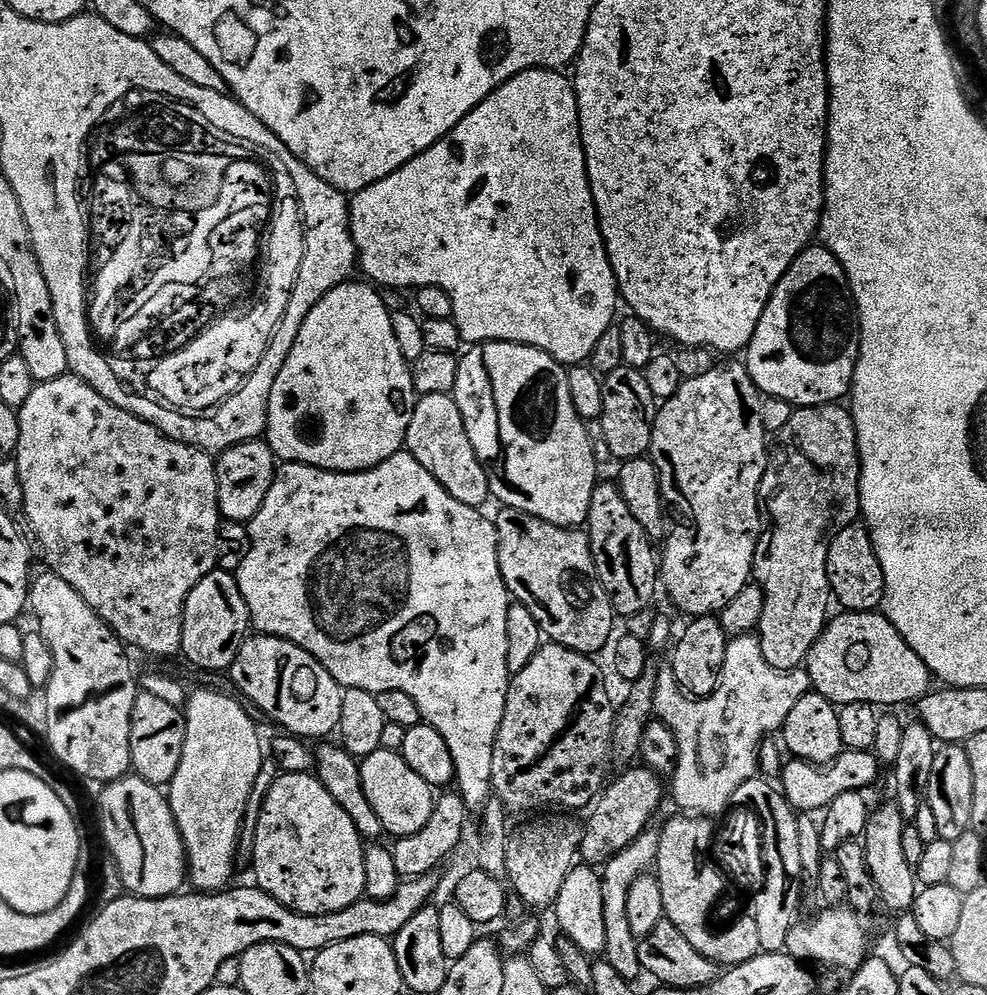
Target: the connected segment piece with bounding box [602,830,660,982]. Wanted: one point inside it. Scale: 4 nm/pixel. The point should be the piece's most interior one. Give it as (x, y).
(621, 950)

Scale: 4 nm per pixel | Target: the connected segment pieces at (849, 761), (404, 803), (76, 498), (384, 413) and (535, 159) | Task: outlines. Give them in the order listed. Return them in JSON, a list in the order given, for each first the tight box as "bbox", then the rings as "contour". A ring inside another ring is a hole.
[{"bbox":[782,751,882,814],"contour":[[[845,751],[832,764],[808,764],[804,760],[789,759],[782,769],[782,791],[792,807],[804,814],[812,814],[815,808],[827,809],[838,794],[864,792],[880,776],[882,765],[872,752]]]},{"bbox":[360,747,437,838],"contour":[[[380,747],[377,752],[360,760],[362,774],[362,790],[366,790],[366,798],[370,798],[370,806],[374,806],[378,818],[382,821],[385,833],[392,838],[418,834],[430,822],[430,814],[434,814],[437,793],[410,766],[406,766],[404,757],[398,752],[391,752]]]},{"bbox":[14,374,222,656],"contour":[[[71,374],[62,378],[54,378],[50,382],[39,382],[36,388],[26,398],[24,405],[18,409],[20,417],[20,433],[18,446],[14,457],[18,466],[18,474],[22,478],[22,494],[24,495],[24,515],[28,518],[28,527],[31,535],[36,535],[40,548],[44,551],[44,560],[47,571],[58,574],[62,582],[70,582],[82,598],[93,608],[105,622],[112,627],[121,642],[129,649],[137,648],[140,652],[149,652],[152,656],[181,655],[182,646],[182,618],[186,598],[206,574],[217,571],[216,539],[220,536],[222,517],[218,506],[218,478],[216,477],[216,460],[202,450],[189,444],[174,442],[166,438],[150,422],[142,422],[134,414],[126,410],[118,410],[98,390],[90,390],[82,378]]]},{"bbox":[266,282,418,472],"contour":[[[349,282],[330,290],[330,294],[326,294],[322,302],[318,302],[318,306],[310,310],[306,322],[302,322],[302,330],[298,330],[298,338],[294,342],[294,350],[290,350],[290,358],[286,358],[286,366],[282,366],[282,371],[274,382],[274,390],[270,390],[266,439],[277,461],[285,464],[309,464],[327,472],[361,472],[386,462],[386,458],[398,454],[405,447],[404,439],[410,430],[410,418],[414,418],[418,399],[410,361],[402,358],[402,350],[398,350],[398,342],[394,339],[392,312],[384,305],[383,298],[379,296],[381,293],[371,283],[356,283]]]},{"bbox":[350,68,618,366],"contour":[[[531,68],[498,86],[498,90],[474,106],[474,110],[470,110],[470,114],[466,114],[466,118],[462,118],[462,122],[458,122],[450,134],[430,146],[430,150],[406,162],[406,166],[382,178],[382,182],[374,182],[374,186],[366,186],[366,190],[355,193],[350,200],[350,226],[359,271],[364,271],[369,276],[365,277],[381,289],[415,290],[438,286],[446,290],[446,294],[450,294],[450,302],[454,302],[452,319],[456,321],[465,345],[488,344],[491,340],[501,340],[503,344],[525,344],[550,354],[550,358],[562,365],[580,366],[591,361],[592,351],[598,345],[599,338],[617,319],[618,289],[588,181],[576,89],[573,81],[569,77],[567,80],[564,75],[563,71],[551,68]]]}]

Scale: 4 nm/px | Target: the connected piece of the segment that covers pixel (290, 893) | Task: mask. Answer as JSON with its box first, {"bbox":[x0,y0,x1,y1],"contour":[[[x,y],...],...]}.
{"bbox":[250,772,366,916],"contour":[[[307,772],[280,774],[266,796],[262,818],[258,818],[256,845],[250,861],[250,867],[256,871],[255,887],[273,896],[282,906],[307,916],[346,910],[346,906],[365,899],[365,847],[366,841],[358,834],[354,822],[350,822],[350,814],[338,806],[330,790],[326,790],[315,775]]]}

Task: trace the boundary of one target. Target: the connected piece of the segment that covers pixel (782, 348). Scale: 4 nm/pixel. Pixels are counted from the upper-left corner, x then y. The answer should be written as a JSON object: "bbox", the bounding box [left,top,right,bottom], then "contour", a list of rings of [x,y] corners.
{"bbox":[746,246,860,408],"contour":[[[809,246],[792,263],[790,270],[786,270],[773,290],[766,310],[762,310],[762,318],[758,318],[758,330],[754,330],[754,338],[746,349],[750,378],[765,397],[782,398],[796,408],[834,404],[843,401],[852,391],[859,353],[860,311],[856,308],[846,270],[830,249]]]}

